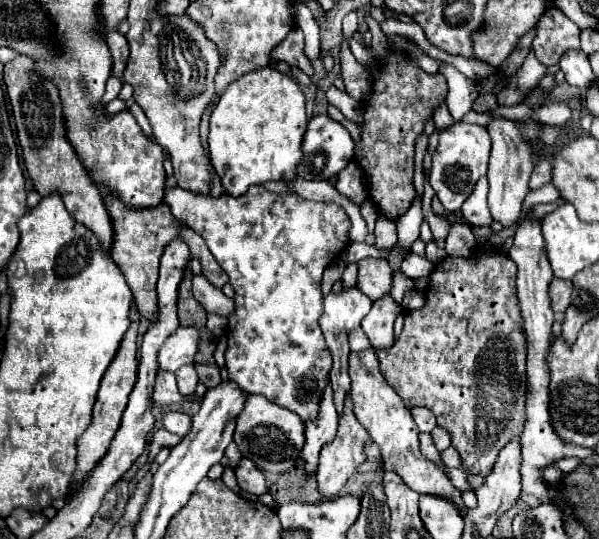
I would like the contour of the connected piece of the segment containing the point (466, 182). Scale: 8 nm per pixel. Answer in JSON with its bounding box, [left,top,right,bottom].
[429,122,491,214]

